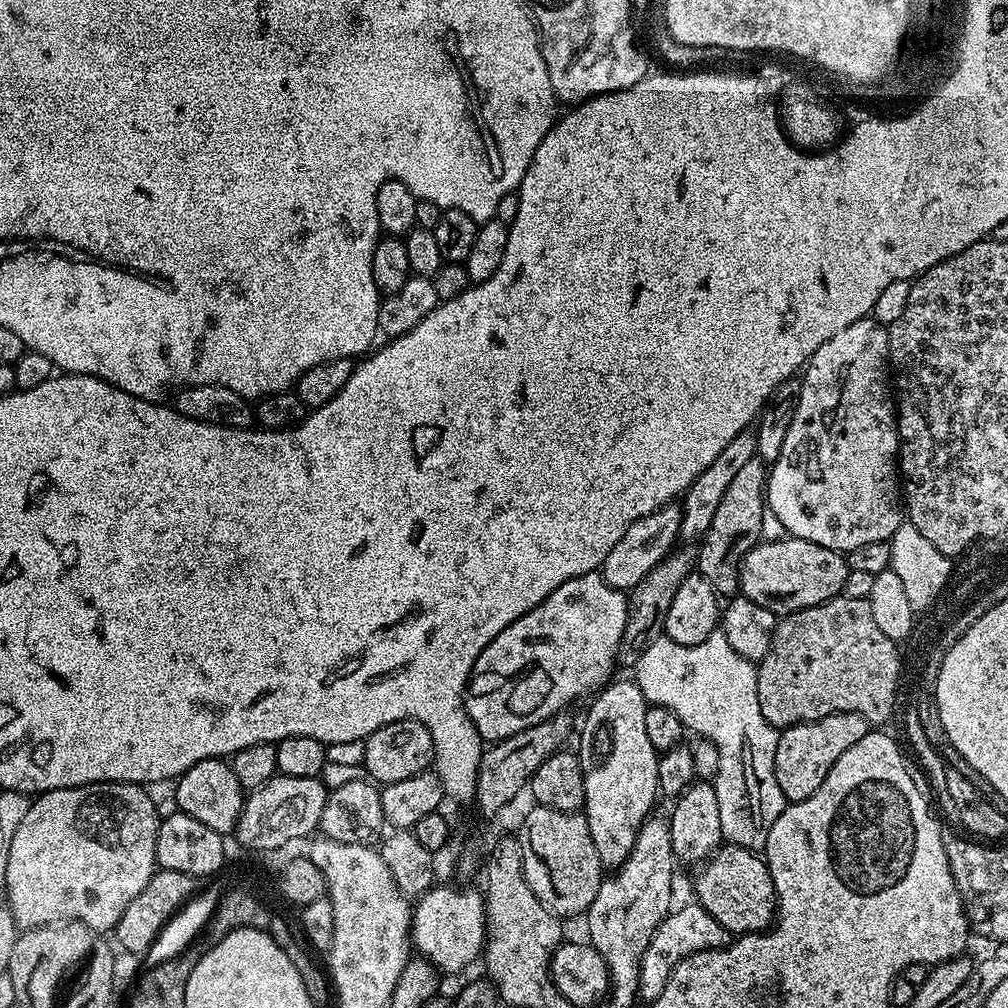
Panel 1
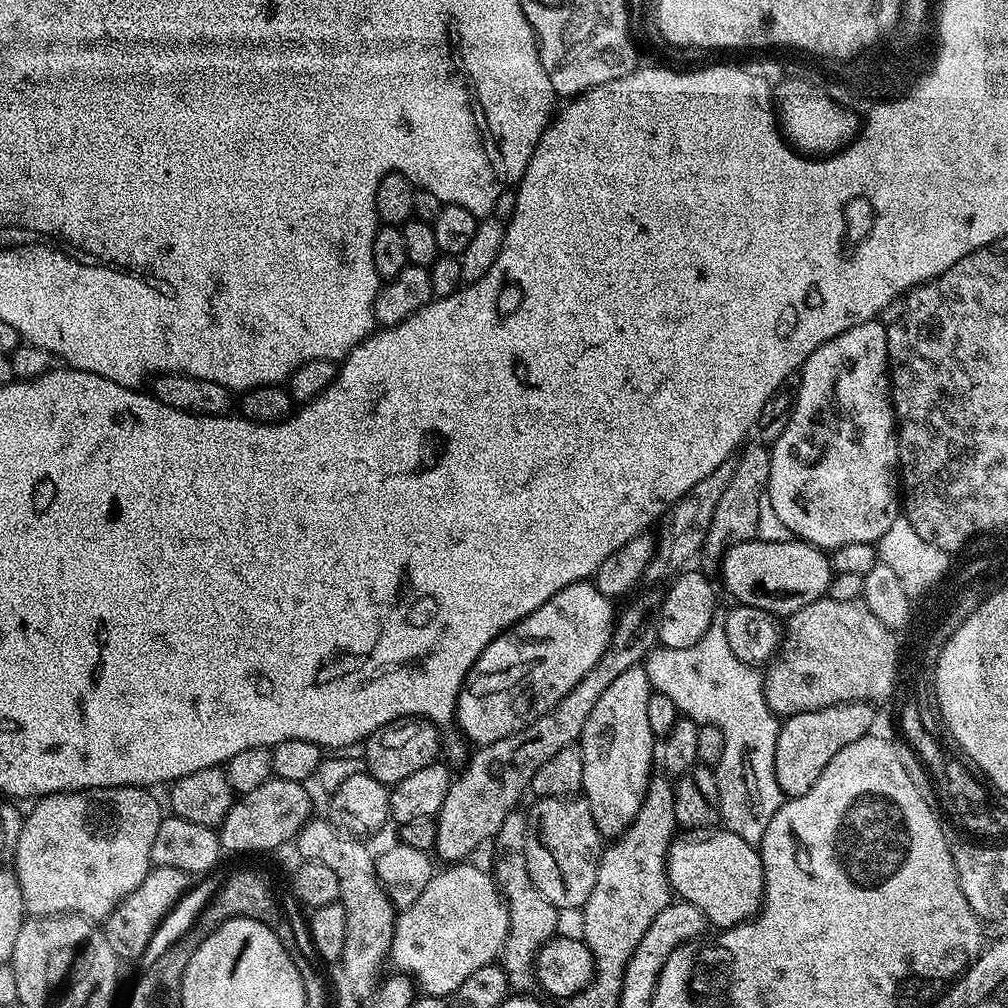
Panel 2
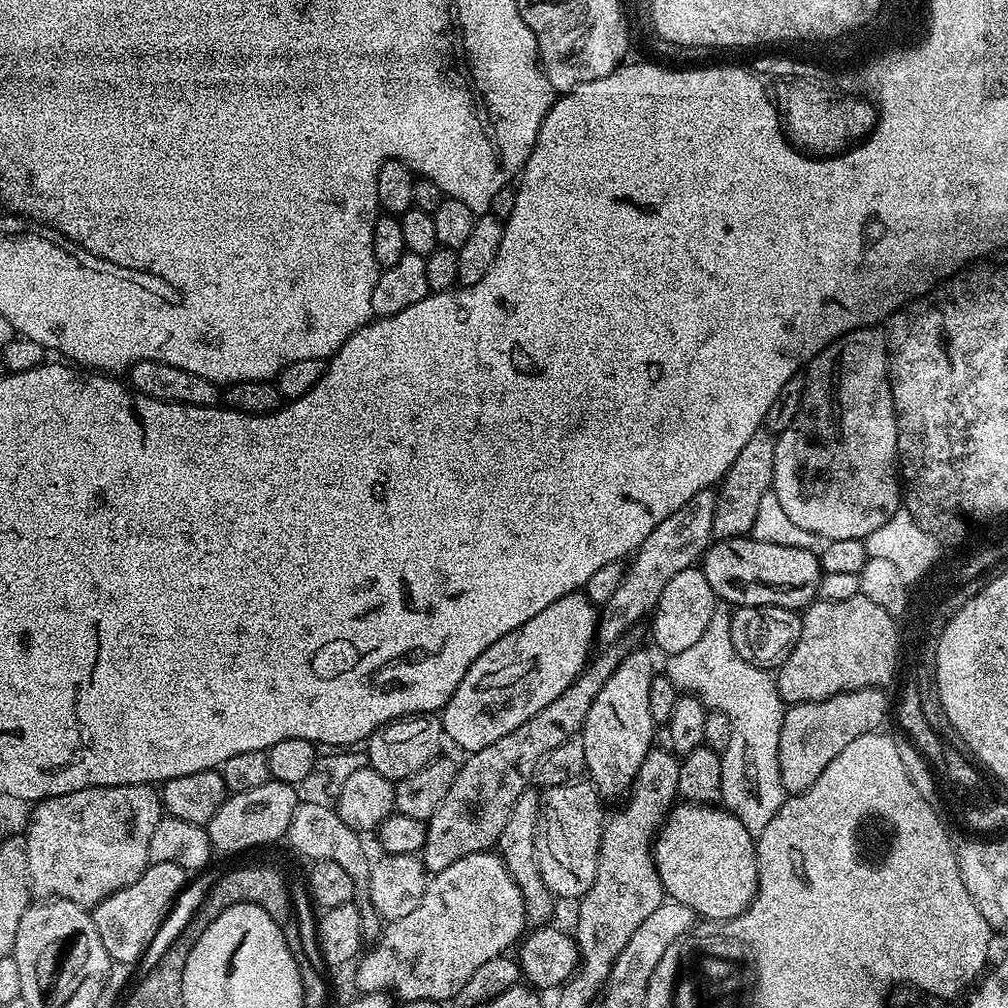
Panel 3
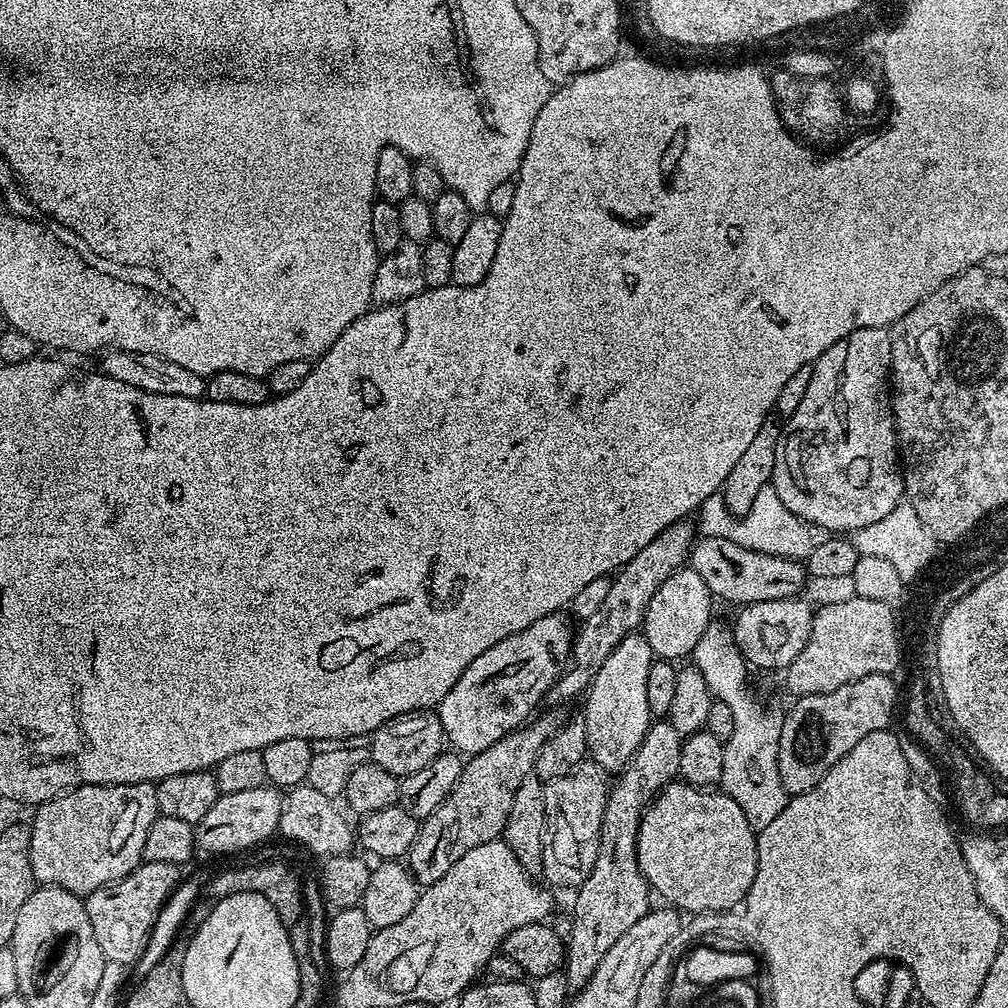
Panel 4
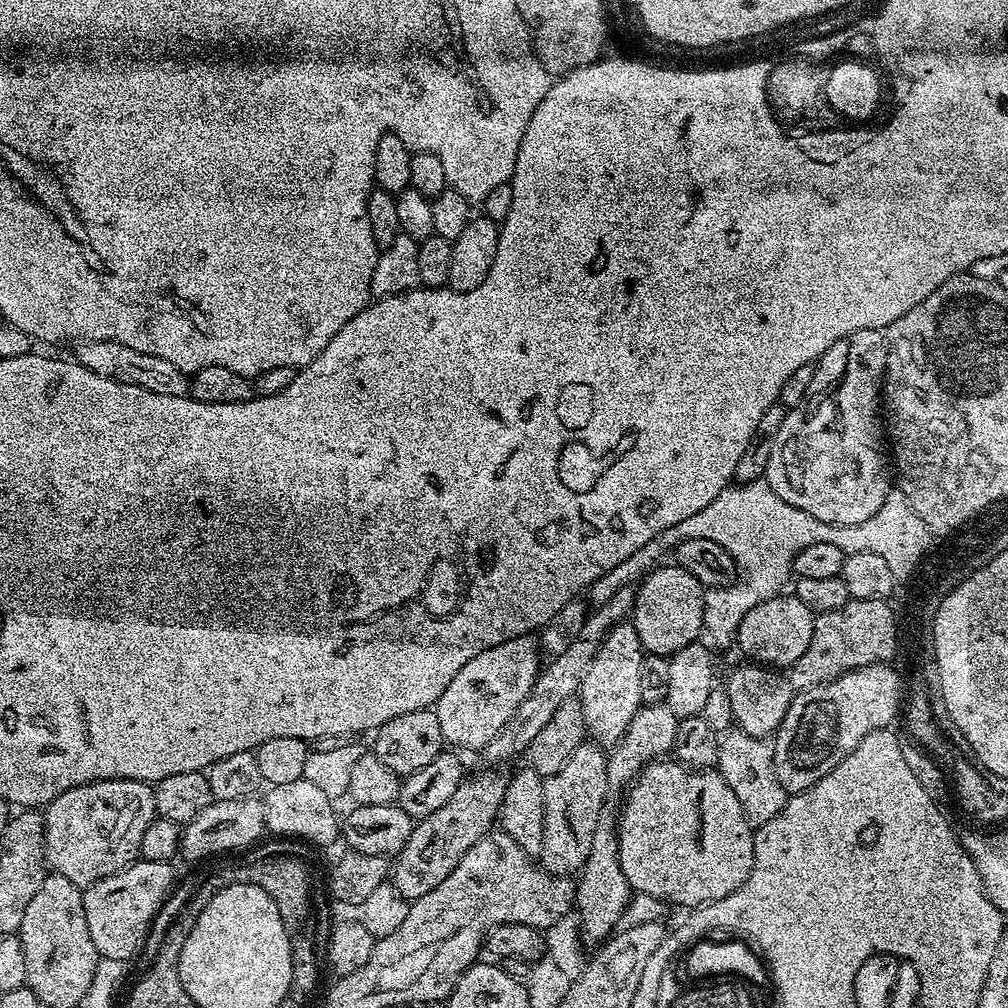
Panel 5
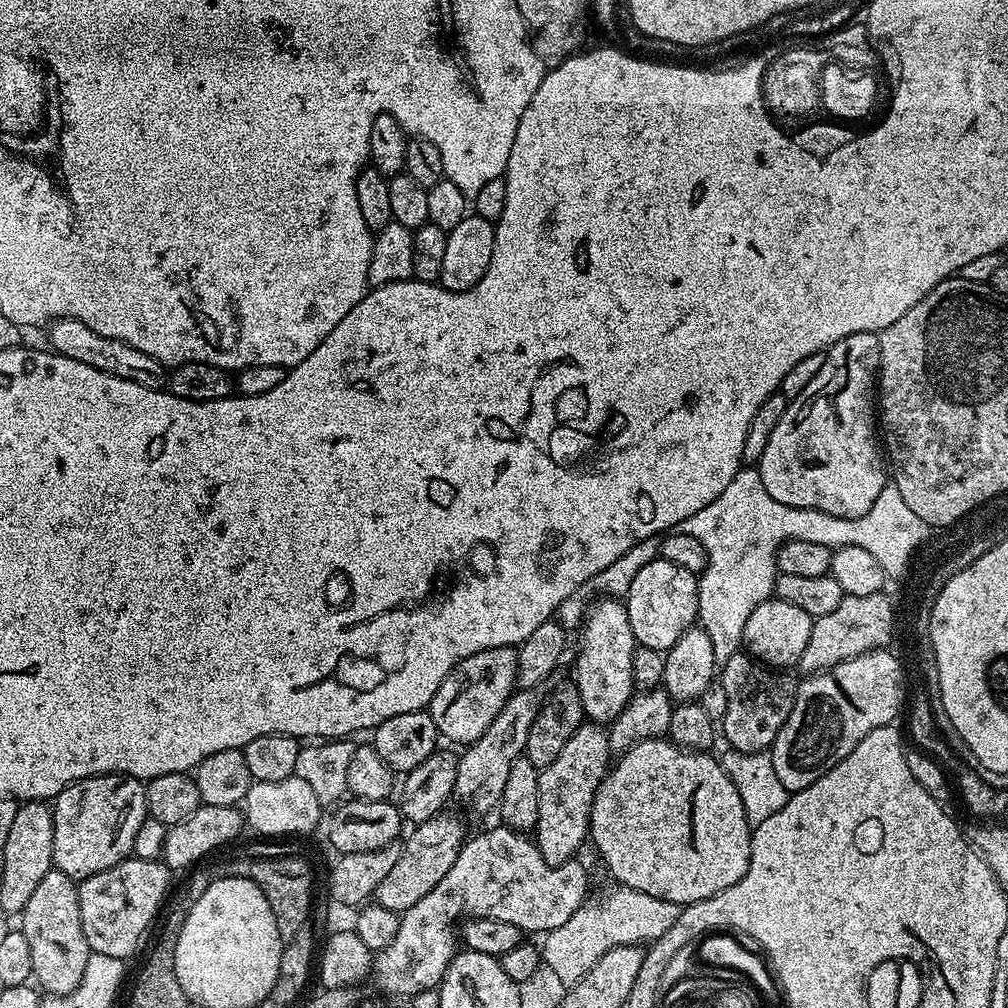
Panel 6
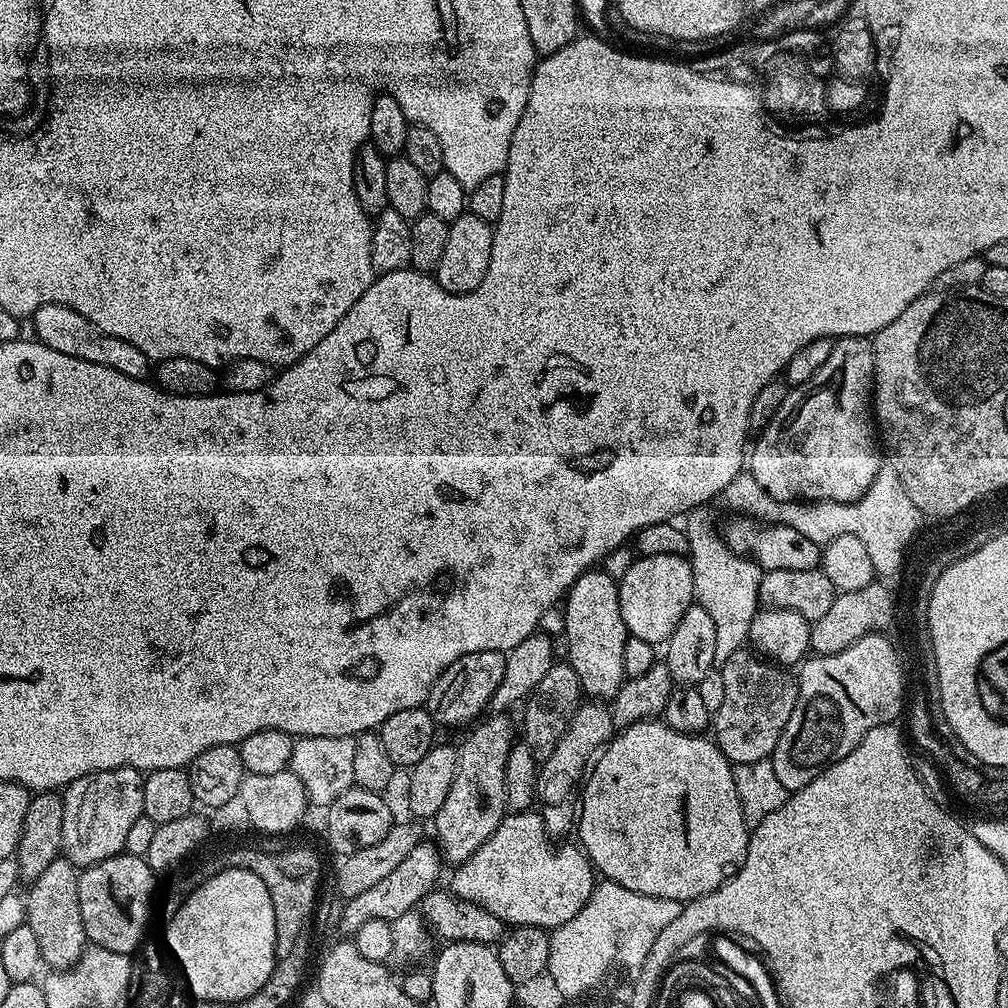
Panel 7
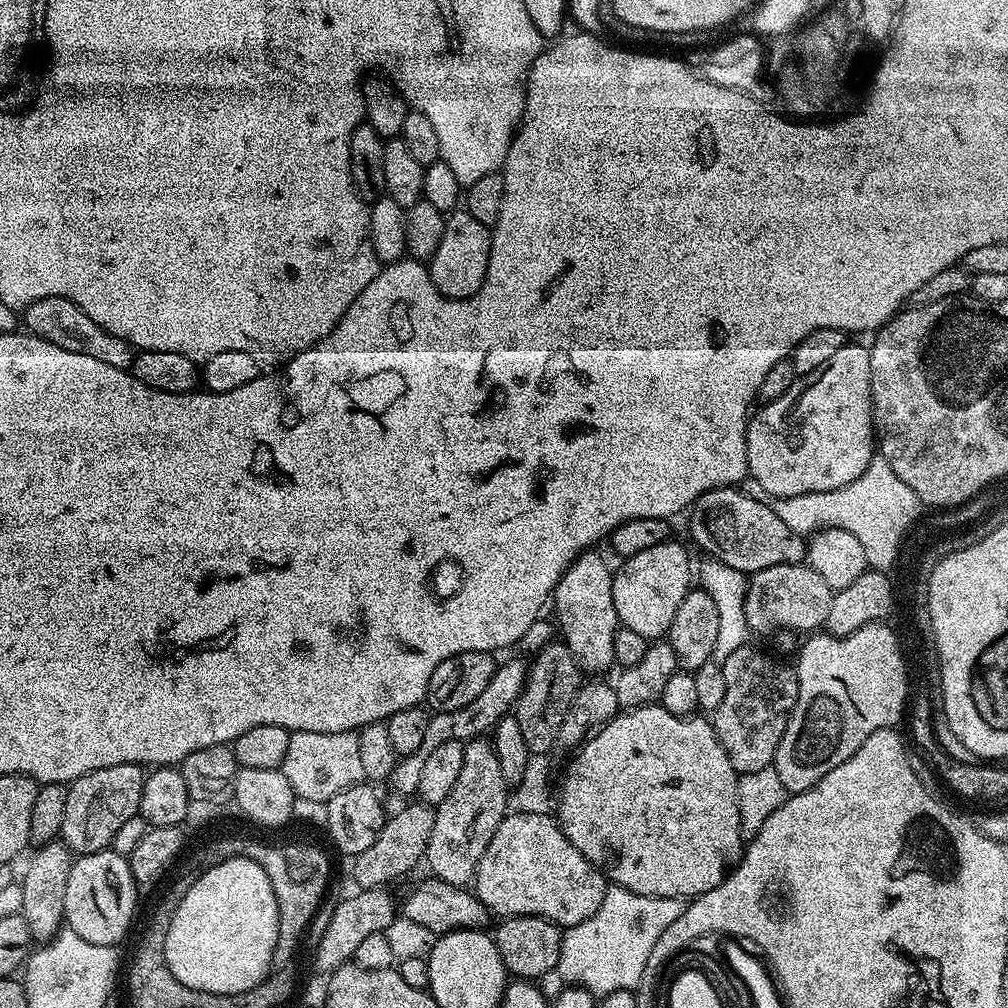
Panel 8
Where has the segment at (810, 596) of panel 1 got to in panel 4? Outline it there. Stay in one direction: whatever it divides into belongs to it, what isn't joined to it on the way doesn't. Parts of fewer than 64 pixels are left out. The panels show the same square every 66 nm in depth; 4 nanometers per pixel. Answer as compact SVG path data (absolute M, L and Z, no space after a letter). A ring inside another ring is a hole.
M705 536L697 539L692 545L690 566L698 574L698 578L706 582L713 597L720 599L721 596L735 606L790 600L799 597L806 588L806 568L801 561L744 549L722 537Z

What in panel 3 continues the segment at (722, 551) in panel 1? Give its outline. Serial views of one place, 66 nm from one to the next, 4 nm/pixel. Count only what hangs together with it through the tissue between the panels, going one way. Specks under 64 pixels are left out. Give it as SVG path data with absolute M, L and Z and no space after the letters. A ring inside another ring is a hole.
M761 430L751 436L750 442L742 446L734 466L718 485L716 509L714 510L713 537L730 540L734 536L746 536L751 533L758 513L758 504L762 496L770 491L774 478L774 454L776 453L776 436L767 430Z

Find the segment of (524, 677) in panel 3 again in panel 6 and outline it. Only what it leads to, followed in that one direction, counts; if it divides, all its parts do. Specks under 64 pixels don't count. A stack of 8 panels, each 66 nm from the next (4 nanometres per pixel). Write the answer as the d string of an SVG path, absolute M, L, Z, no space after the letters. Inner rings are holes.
M515 647L482 650L456 665L446 682L438 686L438 694L434 694L430 705L437 733L459 746L473 744L482 738L482 734L490 730L490 722L498 718L513 692L517 691L518 670L519 658Z

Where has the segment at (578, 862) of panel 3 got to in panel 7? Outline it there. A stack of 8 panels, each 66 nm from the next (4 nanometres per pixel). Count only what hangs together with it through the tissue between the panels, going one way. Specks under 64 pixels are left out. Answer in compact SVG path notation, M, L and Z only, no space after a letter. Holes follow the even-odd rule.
M600 702L581 703L576 709L572 725L566 734L562 734L558 746L554 746L554 754L550 754L550 758L539 765L536 777L538 811L548 827L549 836L559 838L573 831L578 819L578 789L585 779L586 769L613 735L611 711Z

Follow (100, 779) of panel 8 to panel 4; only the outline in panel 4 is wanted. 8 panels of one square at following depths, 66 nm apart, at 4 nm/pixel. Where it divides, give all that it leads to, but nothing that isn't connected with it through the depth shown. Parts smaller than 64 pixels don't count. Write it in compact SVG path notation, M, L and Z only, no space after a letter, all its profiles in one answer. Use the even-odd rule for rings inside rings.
M91 784L64 792L39 805L30 819L32 838L30 858L32 869L41 885L70 890L81 898L107 884L115 884L130 874L144 860L142 846L146 833L157 818L156 784Z

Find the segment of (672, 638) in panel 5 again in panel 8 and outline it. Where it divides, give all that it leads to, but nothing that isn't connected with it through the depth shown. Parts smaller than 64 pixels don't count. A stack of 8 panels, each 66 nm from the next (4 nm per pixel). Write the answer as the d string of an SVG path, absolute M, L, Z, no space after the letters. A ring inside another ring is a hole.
M669 538L650 550L627 557L612 578L614 590L614 610L617 621L623 627L642 634L649 642L667 637L674 622L674 613L682 606L682 598L694 584L694 564L688 561L688 552L675 539Z

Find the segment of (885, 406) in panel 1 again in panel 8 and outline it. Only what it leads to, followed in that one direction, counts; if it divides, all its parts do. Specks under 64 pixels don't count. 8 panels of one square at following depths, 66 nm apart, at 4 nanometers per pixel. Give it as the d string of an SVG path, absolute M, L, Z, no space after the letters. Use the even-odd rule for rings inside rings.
M845 342L842 350L837 350L830 358L830 362L826 362L826 366L822 366L818 370L814 370L808 376L802 376L796 379L794 386L790 386L790 390L786 390L786 394L782 394L782 398L774 398L767 401L763 406L757 407L751 413L748 421L748 437L746 438L746 454L748 455L748 476L756 479L756 484L765 492L765 497L775 499L794 498L795 495L804 495L807 492L829 492L830 490L838 490L842 486L846 486L850 482L854 482L854 478L858 478L866 470L866 466L870 466L870 462L874 459L874 425L872 423L872 375L870 374L870 351L860 344L852 344Z

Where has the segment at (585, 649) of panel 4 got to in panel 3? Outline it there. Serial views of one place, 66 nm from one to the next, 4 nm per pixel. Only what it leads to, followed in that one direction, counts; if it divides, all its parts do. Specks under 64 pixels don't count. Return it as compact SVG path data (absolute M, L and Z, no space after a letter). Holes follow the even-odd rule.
M715 487L706 490L698 490L698 494L694 494L694 498L690 498L690 502L686 502L686 506L682 506L678 510L674 510L674 514L670 514L666 518L662 518L662 522L658 522L658 526L654 526L654 530L650 530L650 538L646 538L646 542L642 542L642 546L637 548L631 557L624 575L618 582L618 588L611 594L609 600L602 605L598 612L596 622L596 638L601 645L620 643L628 632L633 631L637 626L636 623L640 619L647 617L653 611L658 602L658 598L662 594L662 590L666 590L666 586L677 574L682 574L682 570L693 567L708 551L708 545L713 543L712 527L714 526L714 510L716 509Z

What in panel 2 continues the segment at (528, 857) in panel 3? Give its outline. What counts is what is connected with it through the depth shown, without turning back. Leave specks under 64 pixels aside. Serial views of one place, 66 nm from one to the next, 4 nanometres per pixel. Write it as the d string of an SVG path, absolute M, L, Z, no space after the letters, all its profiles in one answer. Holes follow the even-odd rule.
M514 810L502 822L498 834L494 837L496 844L496 868L494 879L508 904L508 937L502 953L502 967L508 975L509 985L516 990L532 990L537 987L536 955L549 939L557 935L556 927L560 924L561 909L550 903L534 886L530 870L526 864L526 846L530 835L529 817L520 810Z

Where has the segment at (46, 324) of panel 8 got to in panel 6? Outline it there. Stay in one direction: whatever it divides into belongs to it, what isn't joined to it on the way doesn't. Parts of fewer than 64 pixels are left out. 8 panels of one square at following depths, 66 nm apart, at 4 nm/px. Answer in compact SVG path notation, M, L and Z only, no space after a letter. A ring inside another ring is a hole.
M64 316L61 320L51 321L46 331L48 331L48 340L52 343L49 344L51 351L58 356L74 358L74 362L86 362L86 366L94 366L94 370L114 374L130 382L138 382L138 386L158 389L165 387L166 368L158 362L158 358L150 358L150 354L142 354L142 350L134 350L134 346L118 338L100 336L98 330L90 330L86 322L78 322L73 316Z

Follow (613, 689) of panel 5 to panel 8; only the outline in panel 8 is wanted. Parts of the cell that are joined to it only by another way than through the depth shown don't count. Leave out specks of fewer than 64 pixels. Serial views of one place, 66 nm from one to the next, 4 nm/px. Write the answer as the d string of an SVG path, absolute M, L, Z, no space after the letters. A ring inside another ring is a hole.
M589 550L583 552L578 560L564 571L562 574L562 578L558 582L558 586L556 587L556 591L554 593L554 604L556 600L556 620L560 623L560 632L562 635L563 643L568 645L568 649L570 650L570 654L576 659L576 663L580 665L581 669L585 673L588 674L604 674L604 671L607 670L608 667L613 667L616 664L616 659L614 658L614 634L616 633L616 629L618 627L618 621L616 618L616 611L614 610L614 590L612 589L612 578L614 575L613 569L610 567L607 568L606 565L600 561L599 551Z

